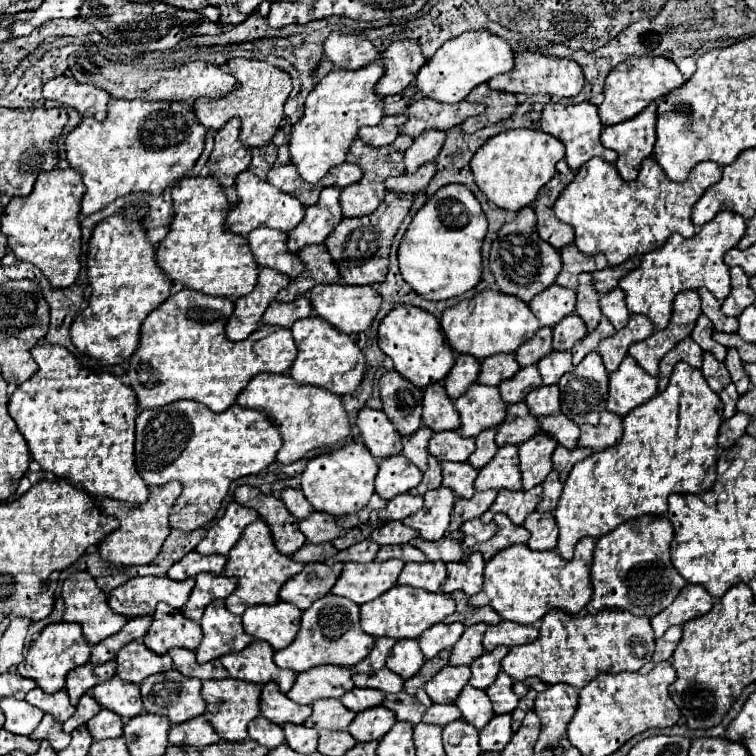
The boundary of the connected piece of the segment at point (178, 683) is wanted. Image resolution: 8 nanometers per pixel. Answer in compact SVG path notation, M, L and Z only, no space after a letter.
M176 670L148 676L140 684L144 708L152 714L168 716L172 724L204 714L206 702L200 696L200 688L198 678L186 678Z

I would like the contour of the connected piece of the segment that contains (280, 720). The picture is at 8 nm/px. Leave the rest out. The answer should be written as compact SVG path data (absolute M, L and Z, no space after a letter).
M274 682L264 684L262 698L260 698L260 710L268 720L272 720L280 726L286 722L302 724L312 714L310 706L300 706L300 704L292 702L286 694L282 694L278 690L278 686Z

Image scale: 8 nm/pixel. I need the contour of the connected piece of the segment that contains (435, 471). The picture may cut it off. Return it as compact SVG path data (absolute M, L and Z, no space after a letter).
M430 456L428 460L428 470L424 472L424 478L422 482L410 490L412 496L422 496L424 492L428 490L434 490L434 488L440 488L442 486L442 470L440 470L440 462L436 458Z

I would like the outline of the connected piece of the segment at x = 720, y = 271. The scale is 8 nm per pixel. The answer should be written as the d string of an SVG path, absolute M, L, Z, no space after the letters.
M720 212L704 224L692 238L682 238L672 234L666 244L654 252L644 254L640 268L632 270L620 280L620 288L626 294L626 306L634 314L648 316L656 330L664 330L670 322L670 304L674 296L684 290L708 288L718 300L724 300L730 294L730 268L724 264L724 254L730 248L736 248L740 238L746 232L746 222L736 212Z

